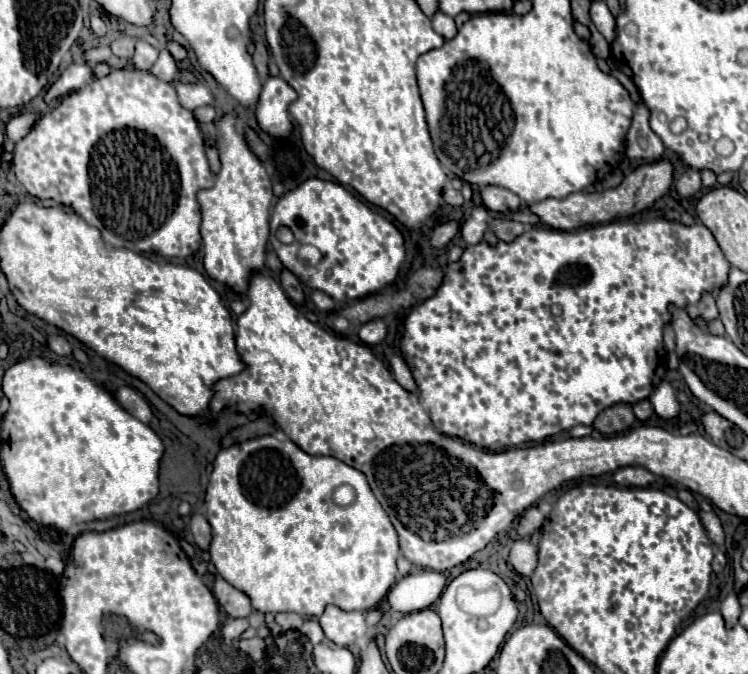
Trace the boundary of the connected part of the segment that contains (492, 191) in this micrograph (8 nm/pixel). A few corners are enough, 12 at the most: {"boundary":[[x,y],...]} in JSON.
{"boundary":[[483,186],[481,200],[487,210],[515,212],[519,196],[501,186]]}

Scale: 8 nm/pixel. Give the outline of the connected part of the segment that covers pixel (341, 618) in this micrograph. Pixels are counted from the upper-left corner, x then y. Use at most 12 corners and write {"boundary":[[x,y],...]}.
{"boundary":[[327,606],[319,624],[329,640],[351,646],[367,634],[363,612]]}

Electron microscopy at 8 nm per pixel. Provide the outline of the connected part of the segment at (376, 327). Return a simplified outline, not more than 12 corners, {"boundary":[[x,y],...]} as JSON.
{"boundary":[[371,320],[361,326],[359,338],[367,346],[381,344],[387,324]]}

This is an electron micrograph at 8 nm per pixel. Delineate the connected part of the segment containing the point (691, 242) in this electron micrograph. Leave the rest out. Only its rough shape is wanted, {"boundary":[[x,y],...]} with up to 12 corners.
{"boundary":[[701,222],[467,246],[401,350],[491,450],[665,376],[725,288]]}

